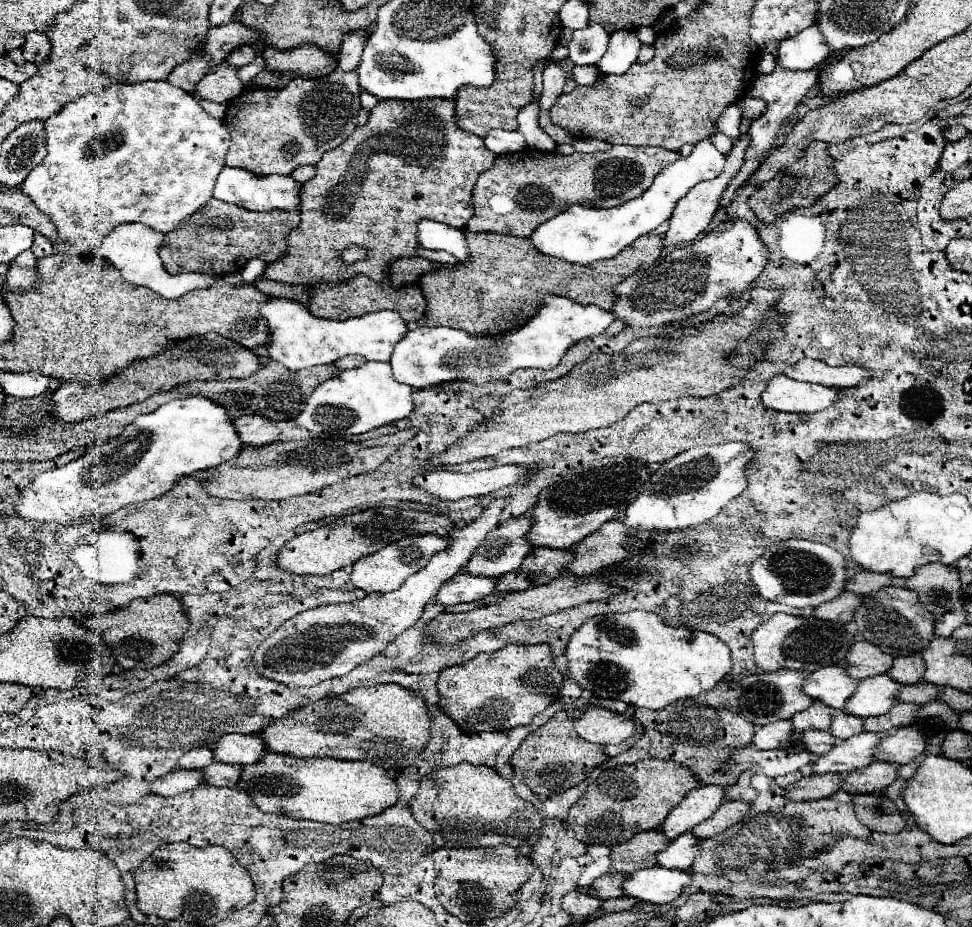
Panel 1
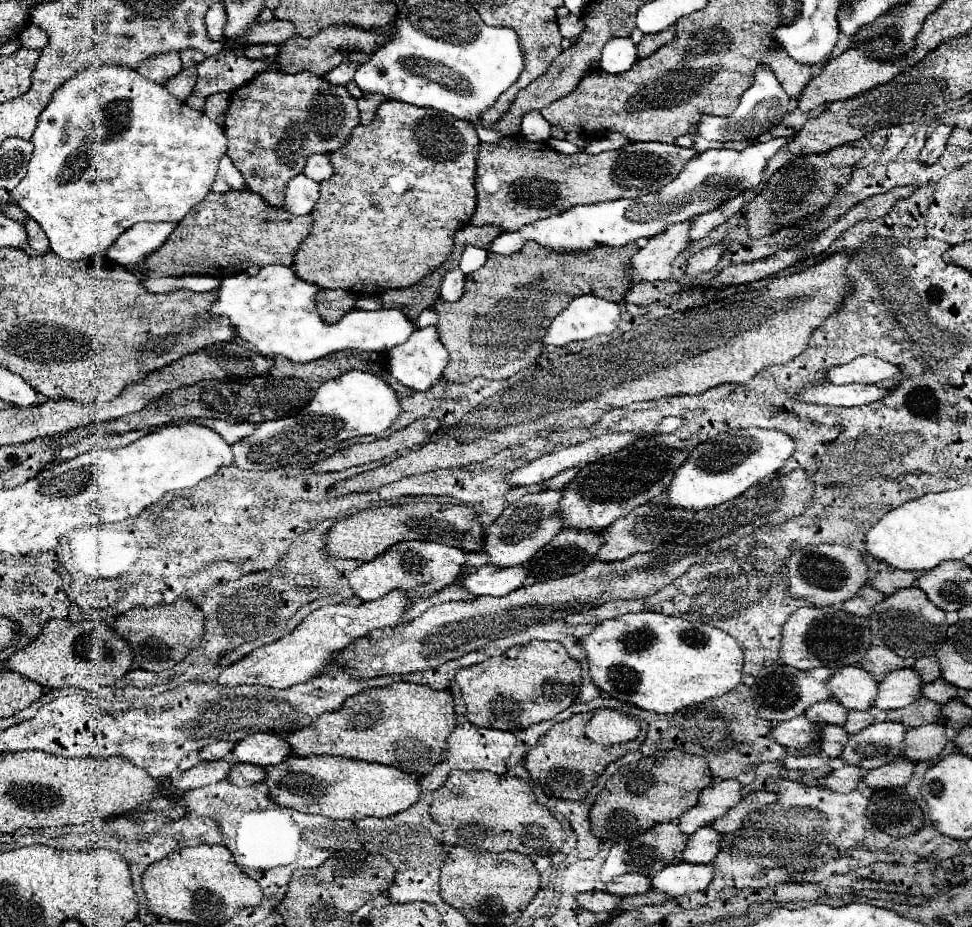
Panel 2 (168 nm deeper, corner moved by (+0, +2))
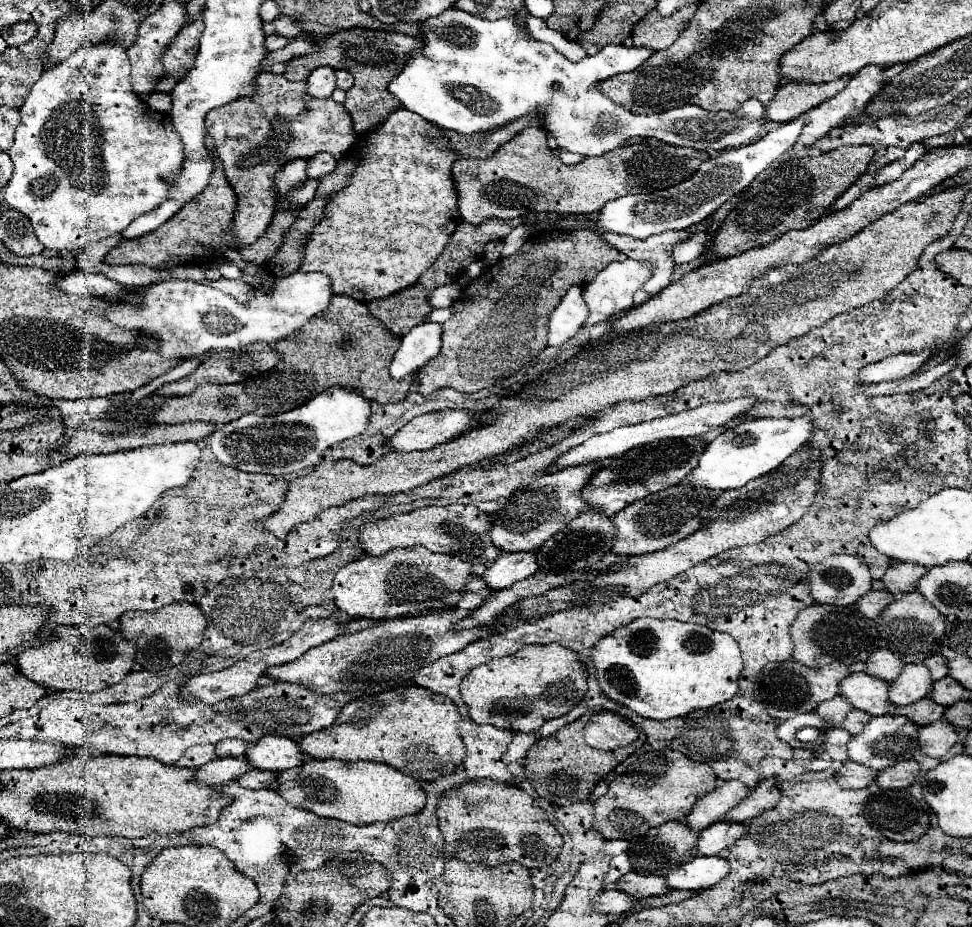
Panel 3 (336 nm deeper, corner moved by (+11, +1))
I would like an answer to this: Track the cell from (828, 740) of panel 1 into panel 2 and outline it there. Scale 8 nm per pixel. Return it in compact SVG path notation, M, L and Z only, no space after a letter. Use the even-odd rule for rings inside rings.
M825 726L821 730L821 750L827 756L837 758L841 754L841 748L845 746L847 738L849 738L849 734L841 726Z

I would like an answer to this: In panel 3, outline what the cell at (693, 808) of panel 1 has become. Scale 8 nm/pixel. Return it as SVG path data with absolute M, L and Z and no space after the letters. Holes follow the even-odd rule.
M726 781L720 787L716 787L714 791L710 791L706 797L696 801L694 809L686 817L686 823L690 825L690 829L702 831L702 829L710 827L712 823L722 821L724 815L730 809L734 809L748 793L750 793L750 789L744 783Z

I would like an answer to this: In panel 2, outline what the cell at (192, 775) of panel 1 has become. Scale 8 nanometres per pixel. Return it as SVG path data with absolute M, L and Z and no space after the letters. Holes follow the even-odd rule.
M219 760L219 762L199 762L195 768L185 770L179 778L171 780L171 788L185 792L185 790L193 790L193 788L201 788L213 782L221 782L227 778L227 772L233 764Z

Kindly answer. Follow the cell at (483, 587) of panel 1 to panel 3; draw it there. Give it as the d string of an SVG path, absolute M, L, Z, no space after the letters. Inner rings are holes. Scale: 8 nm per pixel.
M534 551L502 553L482 575L486 585L494 591L506 589L538 571L538 561Z

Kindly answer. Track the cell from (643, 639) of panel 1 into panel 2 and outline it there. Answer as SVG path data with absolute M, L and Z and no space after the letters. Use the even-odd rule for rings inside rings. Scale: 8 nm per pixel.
M657 612L623 614L619 618L609 618L601 622L585 638L581 638L579 644L587 654L589 674L599 690L607 692L617 700L659 714L673 714L685 706L699 704L707 698L723 696L741 682L743 652L739 644L723 630L701 622L687 622L683 618L673 618Z

